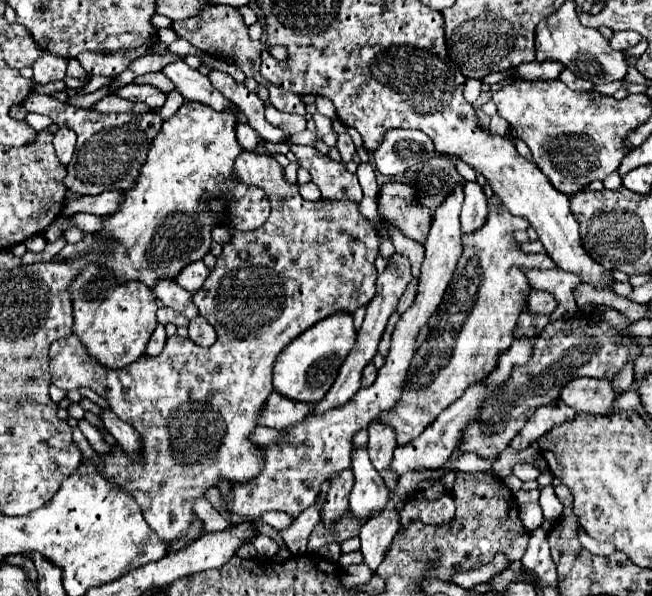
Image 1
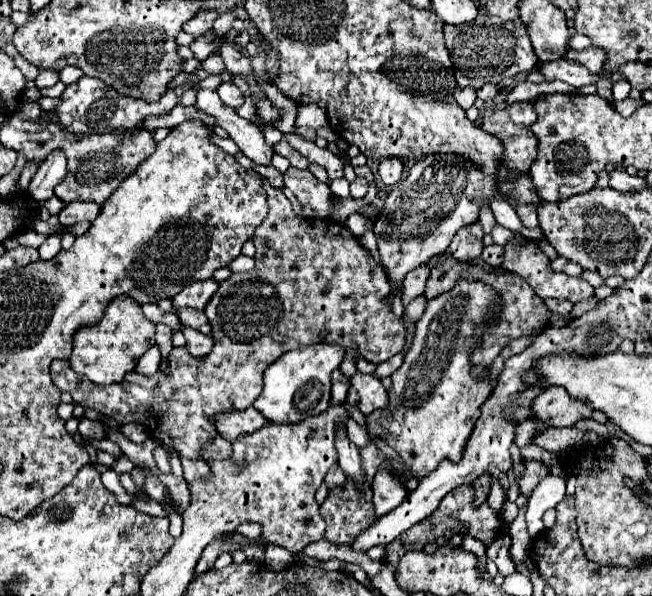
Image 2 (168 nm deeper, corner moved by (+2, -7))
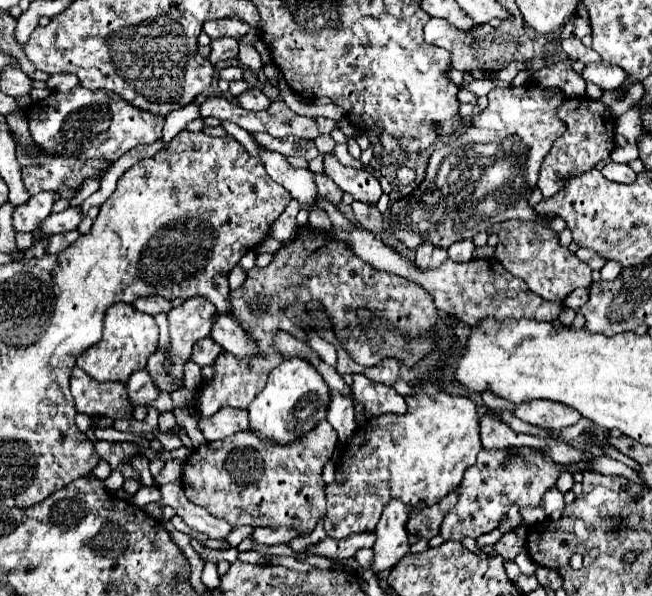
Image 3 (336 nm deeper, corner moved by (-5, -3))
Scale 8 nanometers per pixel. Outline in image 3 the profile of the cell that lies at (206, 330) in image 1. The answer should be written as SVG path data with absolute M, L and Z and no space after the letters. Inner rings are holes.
M206 337L206 339L198 341L198 345L194 345L192 361L200 367L208 367L208 365L214 365L214 361L220 353L222 353L222 347L214 339Z

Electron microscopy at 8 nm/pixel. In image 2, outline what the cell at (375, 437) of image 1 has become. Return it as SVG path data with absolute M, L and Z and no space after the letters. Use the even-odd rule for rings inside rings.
M379 467L373 477L373 505L377 517L393 511L407 497L399 475L389 467Z

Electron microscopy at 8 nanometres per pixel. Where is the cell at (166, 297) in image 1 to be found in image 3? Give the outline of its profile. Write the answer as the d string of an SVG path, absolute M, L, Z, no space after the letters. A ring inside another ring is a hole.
M216 317L214 321L214 329L212 329L212 339L228 353L232 353L234 357L250 357L250 355L258 355L258 349L254 345L254 339L250 337L250 333L246 333L246 329L242 329L234 319L230 317Z

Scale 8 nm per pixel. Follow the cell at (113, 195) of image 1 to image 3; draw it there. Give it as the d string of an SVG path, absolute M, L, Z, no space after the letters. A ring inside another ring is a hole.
M70 207L70 209L66 209L66 211L62 211L62 213L52 213L52 215L46 217L44 223L42 223L42 229L40 229L42 235L40 235L40 239L48 239L50 235L66 233L66 231L76 229L82 217L84 217L84 215L80 213L78 207Z

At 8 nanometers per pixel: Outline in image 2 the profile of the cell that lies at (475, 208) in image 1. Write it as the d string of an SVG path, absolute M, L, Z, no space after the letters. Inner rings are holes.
M475 221L475 223L459 229L459 233L453 237L447 253L451 253L455 259L461 259L461 261L475 259L483 251L483 237L485 237L485 231L483 231L481 223Z

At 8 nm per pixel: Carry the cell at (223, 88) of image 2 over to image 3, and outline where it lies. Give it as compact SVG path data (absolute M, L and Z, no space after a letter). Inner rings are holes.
M252 89L252 91L242 93L238 97L238 101L246 111L264 111L270 107L270 99L260 89Z

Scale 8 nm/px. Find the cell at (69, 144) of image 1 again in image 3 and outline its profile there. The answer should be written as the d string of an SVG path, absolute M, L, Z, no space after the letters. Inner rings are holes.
M38 193L32 199L28 199L26 203L18 205L12 215L14 231L18 231L18 233L36 231L40 227L40 223L52 213L52 205L54 205L52 195L54 193Z

